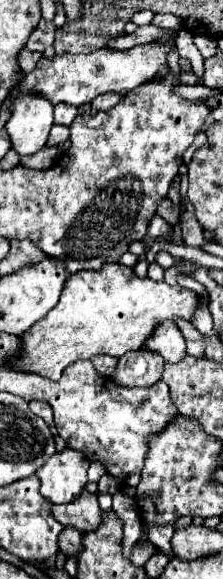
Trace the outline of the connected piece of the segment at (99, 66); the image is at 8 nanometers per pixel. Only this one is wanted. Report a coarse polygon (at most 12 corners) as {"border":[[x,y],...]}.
{"border":[[173,43],[41,59],[23,91],[83,105],[153,81]]}

